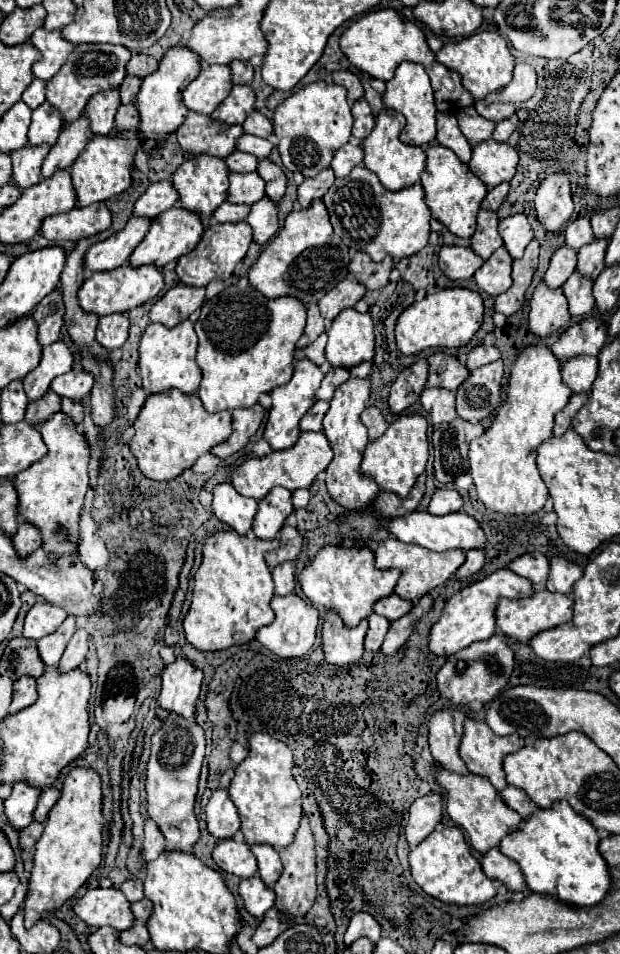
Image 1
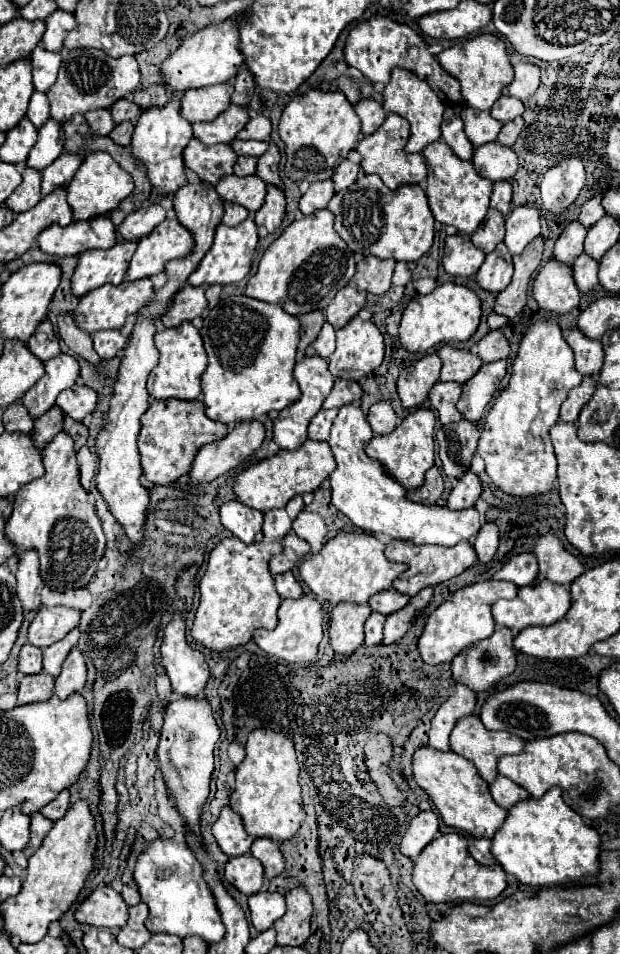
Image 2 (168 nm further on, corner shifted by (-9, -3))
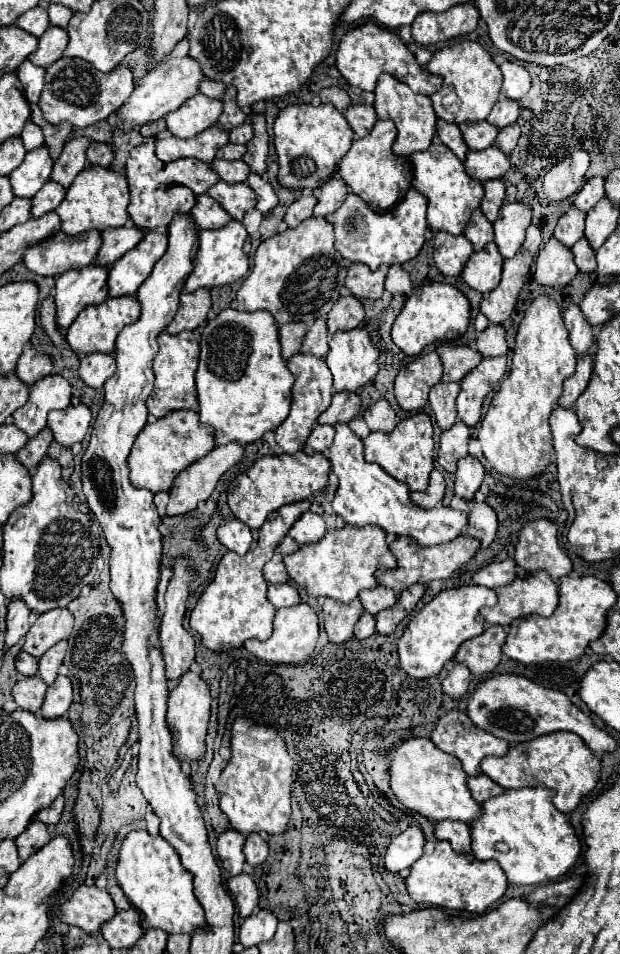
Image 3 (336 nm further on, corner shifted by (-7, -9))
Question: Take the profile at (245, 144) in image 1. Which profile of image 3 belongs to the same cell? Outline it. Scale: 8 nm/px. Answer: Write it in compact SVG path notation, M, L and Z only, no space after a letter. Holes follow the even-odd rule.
M225 145L223 149L219 149L217 159L227 159L227 161L235 161L235 159L243 159L243 155L247 153L245 145Z

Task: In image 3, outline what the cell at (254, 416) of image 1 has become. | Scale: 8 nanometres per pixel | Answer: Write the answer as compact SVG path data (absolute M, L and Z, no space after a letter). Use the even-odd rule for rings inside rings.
M231 441L231 443L227 443L227 445L217 445L211 453L207 453L205 457L201 457L199 461L195 461L189 469L185 469L185 471L175 479L175 483L173 483L171 491L169 491L171 499L169 499L169 503L167 503L167 515L189 513L189 511L193 511L201 501L209 499L209 495L213 493L213 489L215 489L217 481L221 479L221 475L223 475L229 467L237 465L243 455L245 455L243 445L239 445L237 441Z

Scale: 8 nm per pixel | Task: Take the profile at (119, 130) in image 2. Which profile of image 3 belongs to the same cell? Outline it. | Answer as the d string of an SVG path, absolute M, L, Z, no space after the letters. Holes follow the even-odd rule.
M93 143L87 151L87 157L89 157L91 165L109 167L115 159L115 147L111 143Z

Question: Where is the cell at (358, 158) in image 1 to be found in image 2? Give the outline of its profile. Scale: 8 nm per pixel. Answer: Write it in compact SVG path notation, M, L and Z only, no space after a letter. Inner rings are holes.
M345 159L337 169L335 169L335 175L333 175L333 185L335 185L335 193L349 187L351 183L357 181L357 177L361 175L361 167L357 163L351 163L349 159Z

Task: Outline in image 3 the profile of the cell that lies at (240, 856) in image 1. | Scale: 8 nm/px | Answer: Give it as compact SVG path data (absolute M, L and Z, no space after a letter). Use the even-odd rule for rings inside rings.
M241 873L241 875L231 877L227 881L227 889L231 891L231 895L237 903L241 917L255 913L255 907L257 907L257 901L259 901L259 891L257 891L257 885L255 885L251 875Z

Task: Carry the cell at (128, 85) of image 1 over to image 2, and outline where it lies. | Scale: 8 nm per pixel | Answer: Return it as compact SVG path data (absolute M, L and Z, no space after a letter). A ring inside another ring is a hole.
M119 99L113 107L111 107L111 115L113 115L113 121L119 125L123 121L135 121L135 117L141 113L141 109L133 103L133 101L127 101L127 99Z

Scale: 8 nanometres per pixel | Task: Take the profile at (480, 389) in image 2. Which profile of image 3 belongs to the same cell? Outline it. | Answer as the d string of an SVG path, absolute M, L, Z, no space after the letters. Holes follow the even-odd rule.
M505 357L483 359L479 367L475 367L461 381L461 393L457 397L457 415L467 427L475 427L481 419L483 399L495 385L505 377L507 365Z

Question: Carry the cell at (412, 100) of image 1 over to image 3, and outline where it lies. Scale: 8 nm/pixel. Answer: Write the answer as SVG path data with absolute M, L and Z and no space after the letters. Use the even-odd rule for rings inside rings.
M383 73L377 81L377 89L375 89L375 111L379 119L391 119L397 127L397 139L393 145L393 153L399 157L409 157L417 151L423 151L431 145L431 139L435 135L435 123L437 123L437 115L431 107L431 99L427 95L421 93L413 93L405 83L397 81L393 75Z

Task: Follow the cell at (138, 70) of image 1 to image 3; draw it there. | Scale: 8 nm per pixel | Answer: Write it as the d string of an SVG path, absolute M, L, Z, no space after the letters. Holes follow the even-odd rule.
M157 119L153 123L145 123L139 131L143 137L151 137L151 135L159 135L165 129L165 119Z

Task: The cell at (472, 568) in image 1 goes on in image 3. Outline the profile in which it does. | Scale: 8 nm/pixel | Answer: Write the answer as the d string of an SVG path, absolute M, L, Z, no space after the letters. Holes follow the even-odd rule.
M471 501L469 505L471 505L471 515L469 515L467 533L479 539L481 549L487 549L497 535L497 515L487 503Z

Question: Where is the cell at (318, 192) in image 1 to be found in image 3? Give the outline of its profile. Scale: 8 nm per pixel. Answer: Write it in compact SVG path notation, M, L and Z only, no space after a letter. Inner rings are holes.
M305 195L299 197L285 213L285 223L289 227L297 227L301 221L309 219L313 215L313 207L317 205L317 197L315 195Z

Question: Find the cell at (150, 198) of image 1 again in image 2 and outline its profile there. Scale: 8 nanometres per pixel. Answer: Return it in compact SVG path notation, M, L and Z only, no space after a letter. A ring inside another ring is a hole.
M155 203L129 213L117 227L117 233L125 241L139 241L147 237L161 221L165 221L165 209Z

